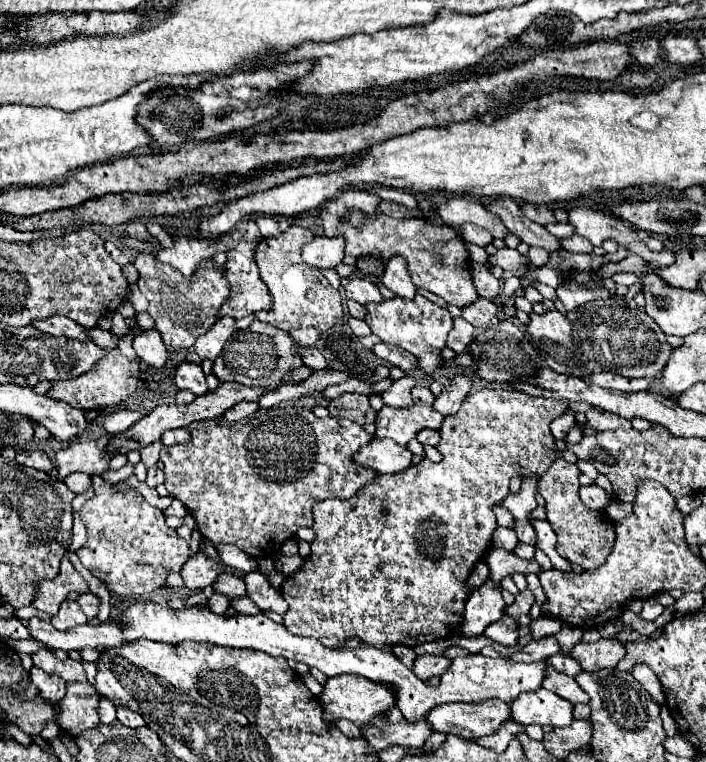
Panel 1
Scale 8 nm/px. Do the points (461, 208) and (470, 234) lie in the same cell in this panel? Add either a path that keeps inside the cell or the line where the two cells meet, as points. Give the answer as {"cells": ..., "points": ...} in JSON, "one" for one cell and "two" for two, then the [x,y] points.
{"cells":"two","points":[[461,226],[468,222],[473,223],[489,231],[489,233],[493,235],[494,238]]}

